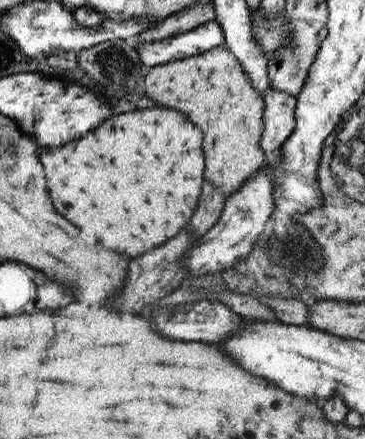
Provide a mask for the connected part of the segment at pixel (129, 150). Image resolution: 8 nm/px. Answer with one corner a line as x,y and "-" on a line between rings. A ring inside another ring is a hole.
138,109
124,115
114,115
110,119
104,119
94,131
96,135
86,133
76,141
60,147
50,147
48,151
40,153
38,159
46,177
48,197
54,209
74,227
78,227
80,231
90,231
98,237
98,241
108,241
108,237
112,235
112,247
116,251
128,257
138,257
172,239
190,219
200,197
204,173
204,157
200,149
202,133
188,119
184,123
184,115
172,109
-
116,205
162,205
162,213
148,217
148,229
144,229
144,225
140,225
140,217
120,215
120,211
116,211

